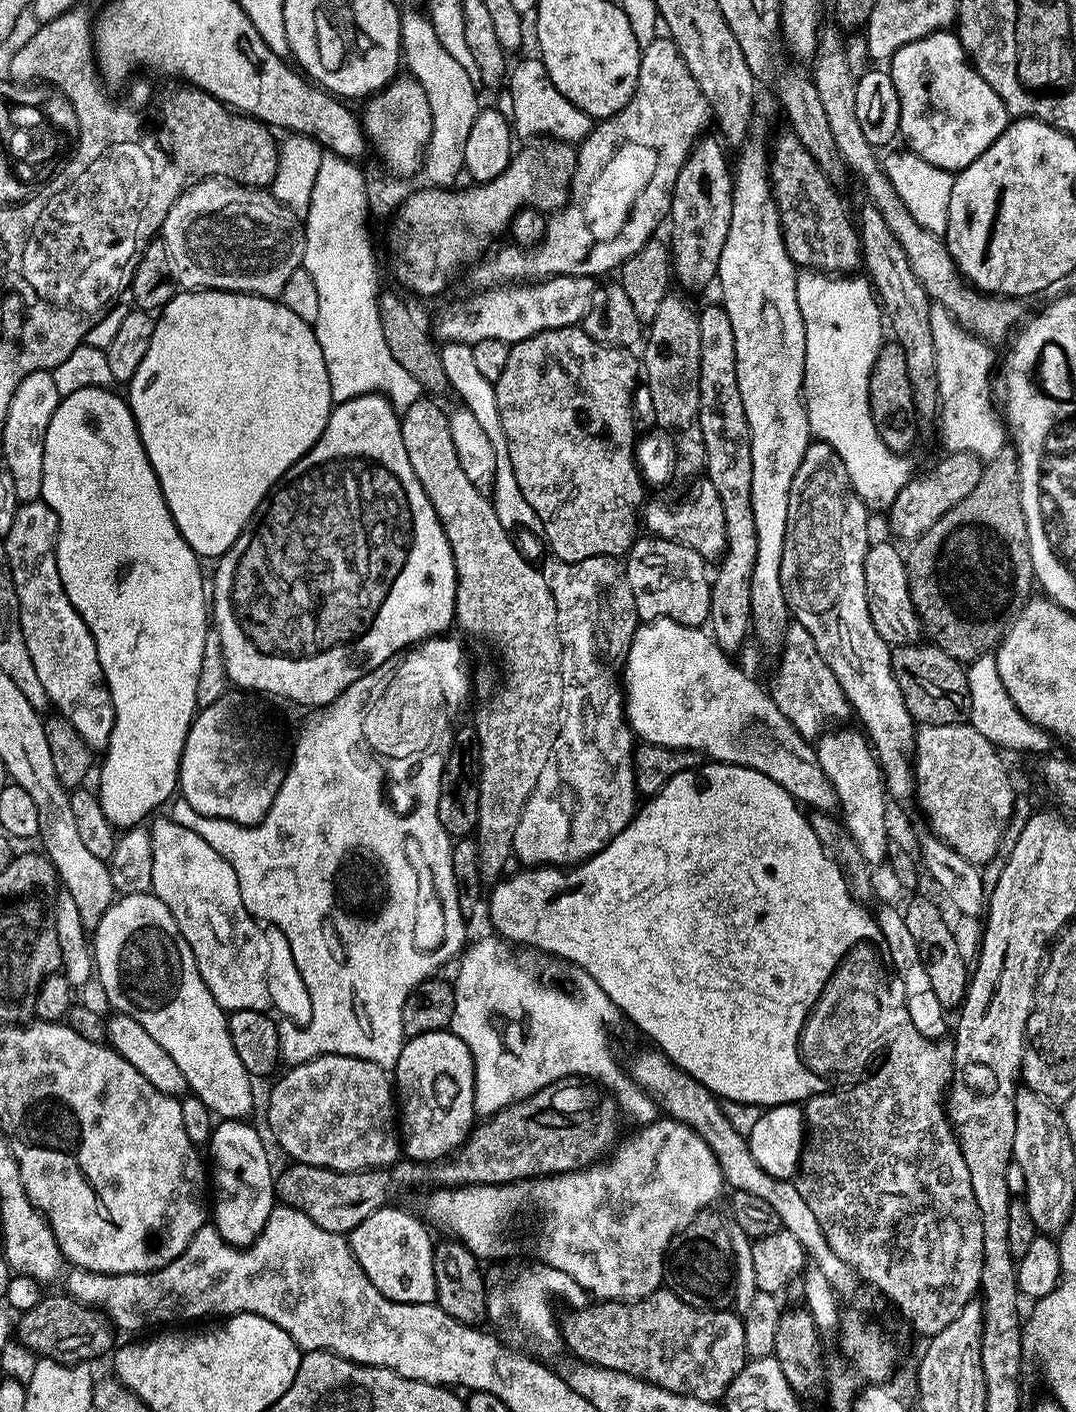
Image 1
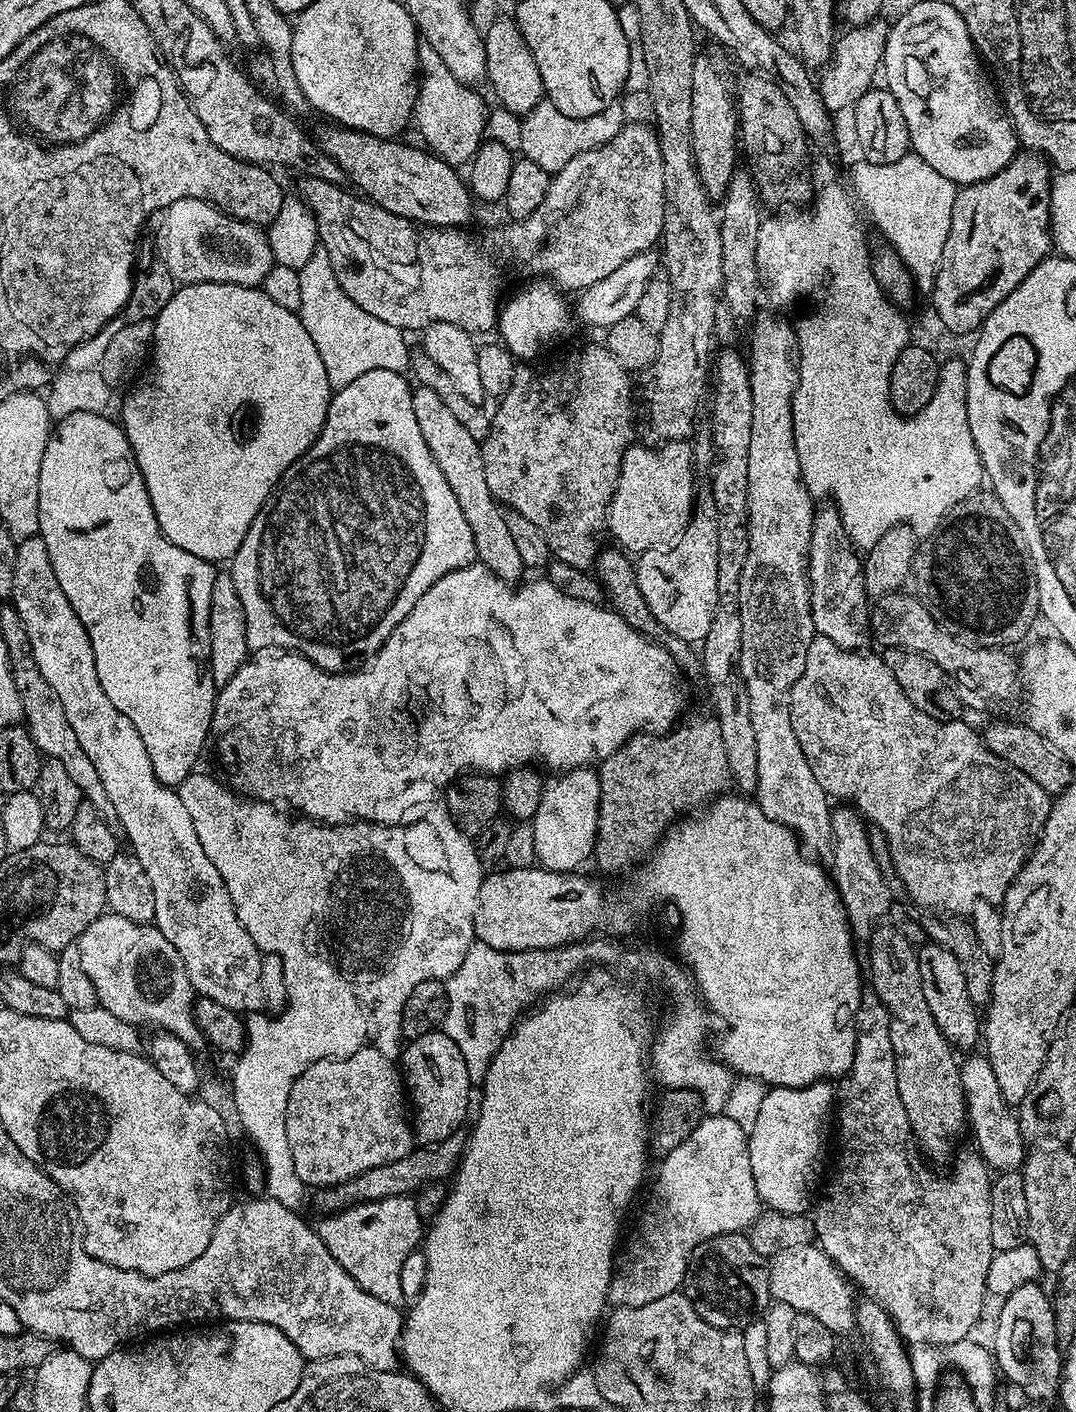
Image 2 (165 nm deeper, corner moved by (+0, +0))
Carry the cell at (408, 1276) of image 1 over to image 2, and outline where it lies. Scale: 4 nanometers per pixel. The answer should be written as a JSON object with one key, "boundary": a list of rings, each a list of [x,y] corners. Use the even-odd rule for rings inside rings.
{"boundary":[[[407,1195],[371,1200],[342,1208],[323,1218],[325,1220],[317,1223],[315,1229],[338,1266],[354,1278],[362,1291],[387,1304],[403,1305],[404,1288],[400,1285],[400,1275],[404,1272],[408,1255],[422,1244],[422,1213],[415,1199]]]}

